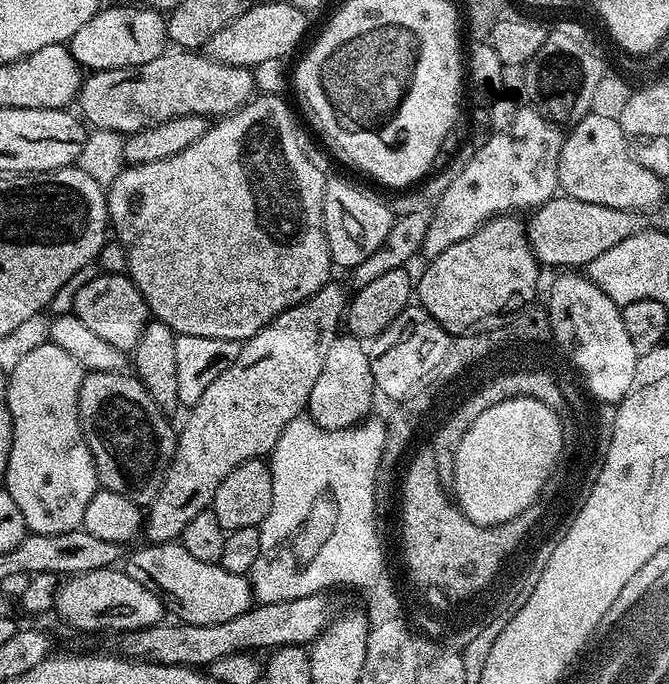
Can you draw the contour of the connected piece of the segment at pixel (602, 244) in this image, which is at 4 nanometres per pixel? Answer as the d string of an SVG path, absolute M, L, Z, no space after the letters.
M563 194L553 196L543 207L535 209L531 216L532 222L530 220L526 226L528 245L545 269L579 269L638 231L637 217L631 212L578 202Z

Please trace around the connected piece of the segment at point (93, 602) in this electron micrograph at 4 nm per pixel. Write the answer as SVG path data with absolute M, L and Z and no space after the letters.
M113 566L102 570L90 570L77 576L65 579L59 585L54 605L55 615L60 615L72 628L80 632L139 632L141 628L149 628L161 623L165 619L166 605L160 599L160 593L153 590L143 579L135 580L124 572L119 572L119 567Z

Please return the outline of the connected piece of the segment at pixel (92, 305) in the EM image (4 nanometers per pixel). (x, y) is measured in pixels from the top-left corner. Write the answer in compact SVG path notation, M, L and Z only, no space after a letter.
M119 272L118 274L96 274L93 280L88 280L76 292L72 300L71 311L93 334L106 338L110 346L118 346L122 351L131 353L136 347L138 338L142 338L142 330L148 325L150 313L144 296L132 277Z

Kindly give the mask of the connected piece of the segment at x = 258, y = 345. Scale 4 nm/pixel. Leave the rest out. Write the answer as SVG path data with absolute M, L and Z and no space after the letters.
M329 282L311 298L288 308L281 316L271 320L261 332L243 341L236 361L222 370L222 374L218 374L210 386L206 386L206 394L202 394L202 398L191 405L189 412L192 413L184 429L179 429L172 465L165 472L164 484L146 512L147 543L170 544L179 541L186 526L190 526L198 514L209 511L214 494L226 474L233 472L242 462L258 460L271 453L278 438L282 438L282 430L286 430L292 419L309 407L314 382L318 382L318 374L322 374L326 354L330 346L334 346L341 331L349 303L349 293L344 293L343 286Z

